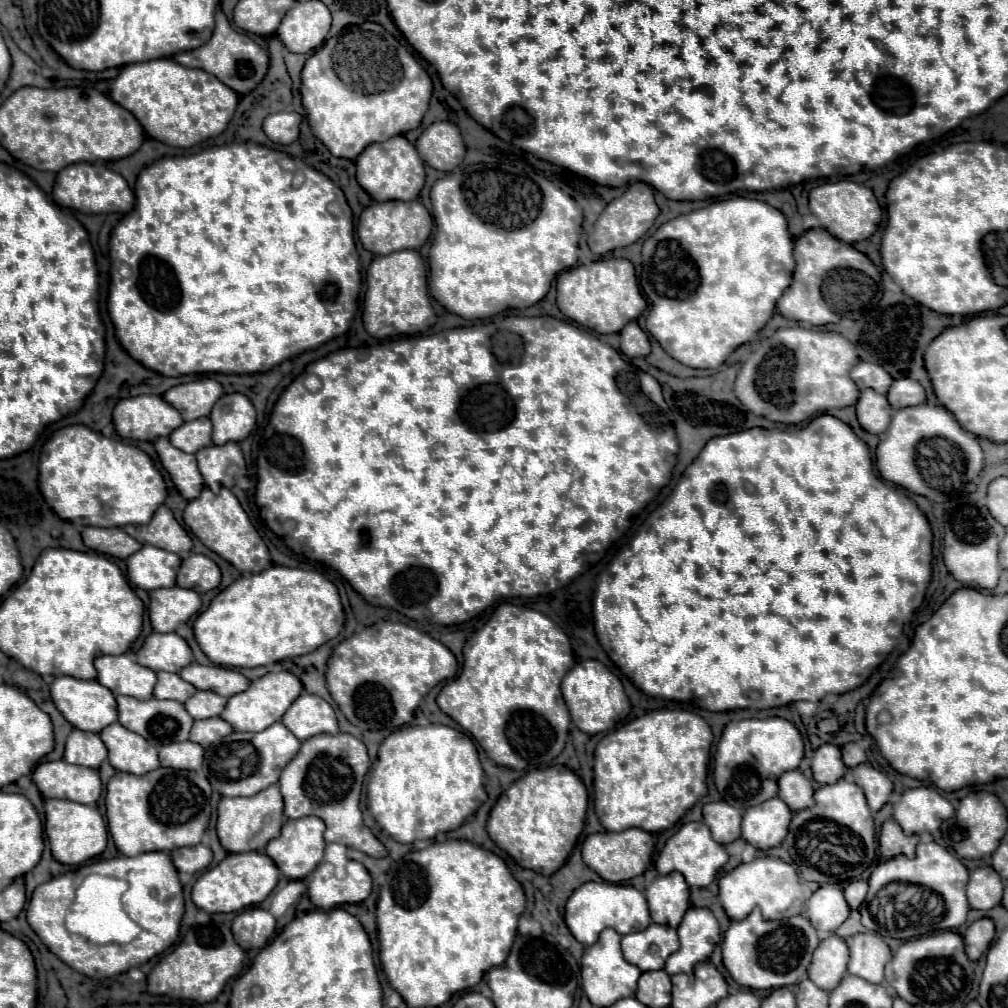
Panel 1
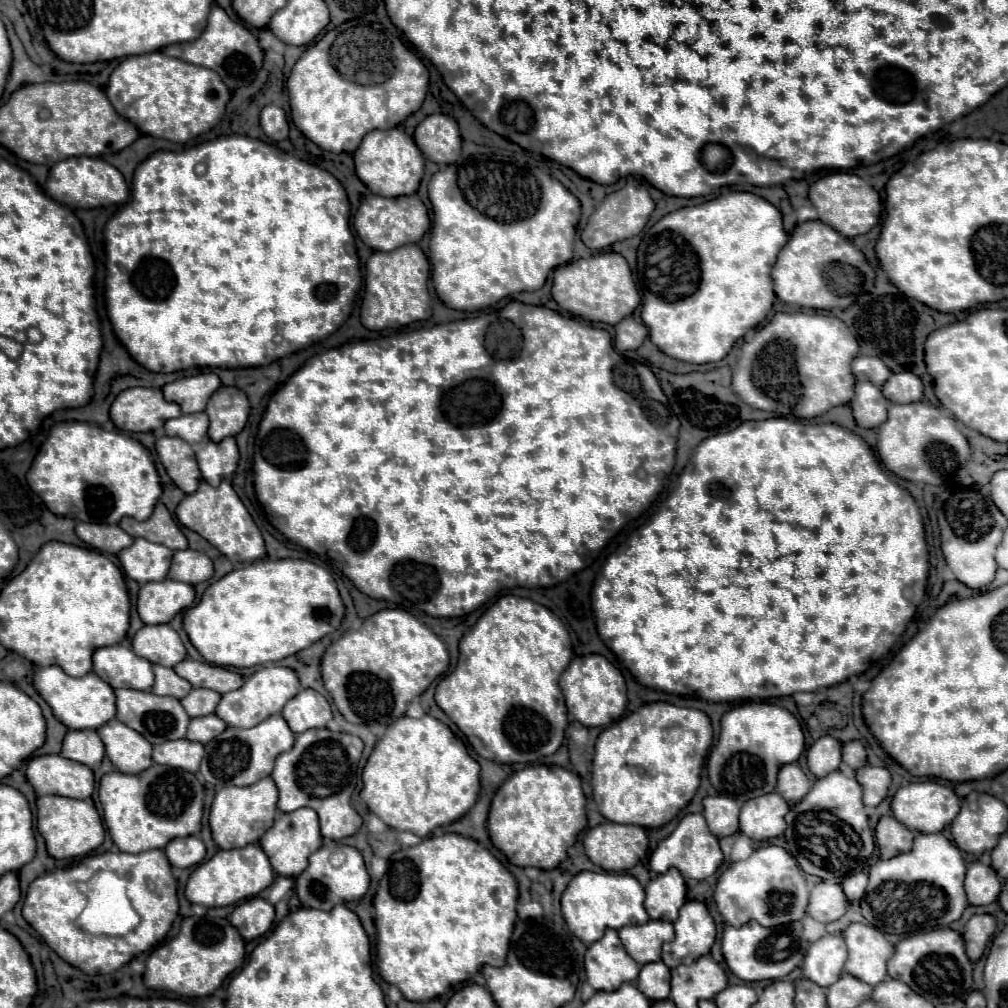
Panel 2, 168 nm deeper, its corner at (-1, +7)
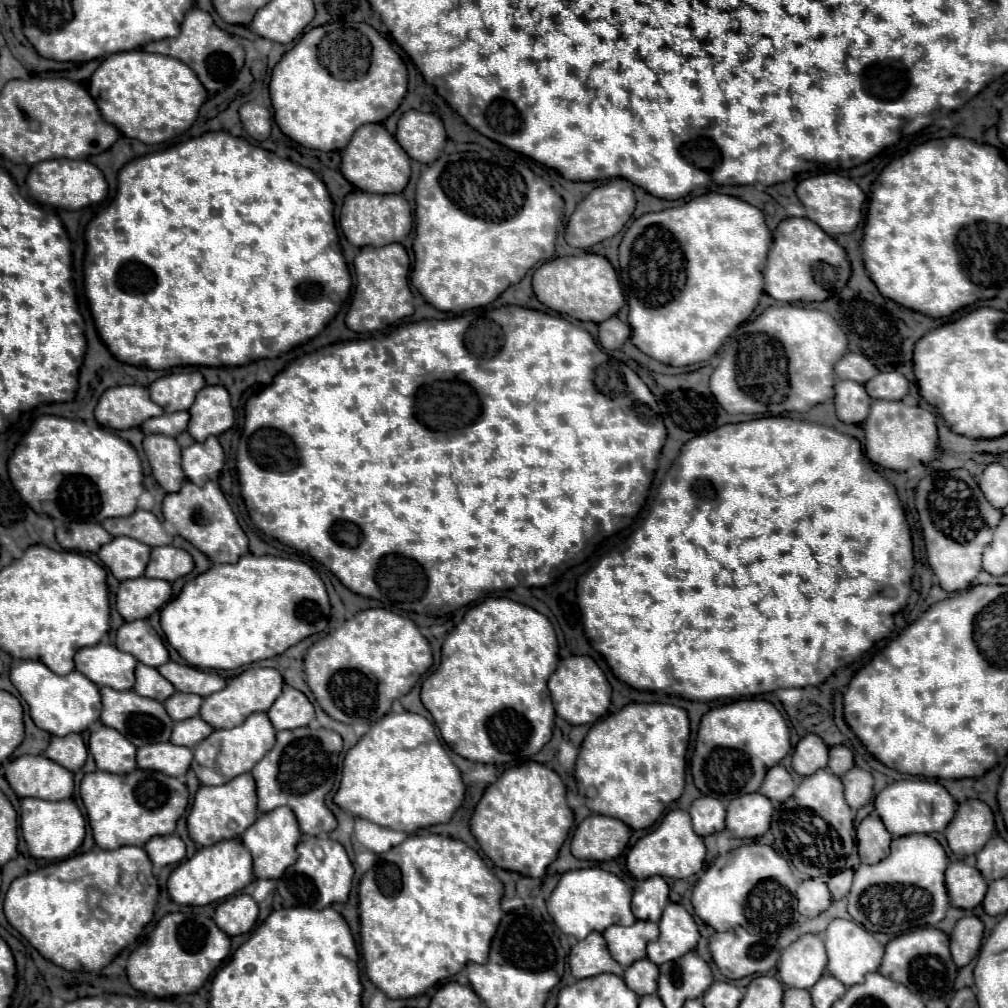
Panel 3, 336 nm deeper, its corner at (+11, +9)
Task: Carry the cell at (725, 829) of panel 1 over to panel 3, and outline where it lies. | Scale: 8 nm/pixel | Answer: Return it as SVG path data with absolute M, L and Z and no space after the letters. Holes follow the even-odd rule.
M699 797L693 801L689 815L693 819L693 831L701 837L725 829L725 805L715 797Z

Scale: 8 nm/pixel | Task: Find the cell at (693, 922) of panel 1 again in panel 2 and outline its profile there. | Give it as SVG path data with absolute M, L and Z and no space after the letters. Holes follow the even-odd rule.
M687 901L675 921L675 939L663 945L667 967L691 965L697 957L709 955L715 943L715 921L701 901Z

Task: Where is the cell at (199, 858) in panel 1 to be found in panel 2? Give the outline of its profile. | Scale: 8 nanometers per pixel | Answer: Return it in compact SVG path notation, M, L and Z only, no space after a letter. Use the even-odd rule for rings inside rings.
M199 837L173 839L165 847L165 855L173 867L193 867L205 859L205 843Z

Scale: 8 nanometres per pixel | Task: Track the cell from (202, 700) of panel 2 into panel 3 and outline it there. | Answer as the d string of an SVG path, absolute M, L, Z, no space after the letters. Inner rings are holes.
M175 693L171 695L163 705L165 705L165 711L167 715L173 719L173 721L183 721L183 719L189 719L189 717L195 717L201 709L201 703L203 699L199 695L191 695L191 693Z

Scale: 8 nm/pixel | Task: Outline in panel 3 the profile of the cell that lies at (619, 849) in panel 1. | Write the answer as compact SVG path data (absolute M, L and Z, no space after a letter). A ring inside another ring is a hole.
M591 813L585 817L571 839L571 853L577 859L607 861L619 857L629 841L629 827L619 819Z

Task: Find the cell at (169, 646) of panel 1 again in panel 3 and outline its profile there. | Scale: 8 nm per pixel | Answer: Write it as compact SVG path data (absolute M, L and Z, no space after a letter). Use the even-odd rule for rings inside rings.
M145 619L123 623L117 629L115 645L117 649L131 653L139 663L145 663L149 667L159 667L169 661L165 643Z

